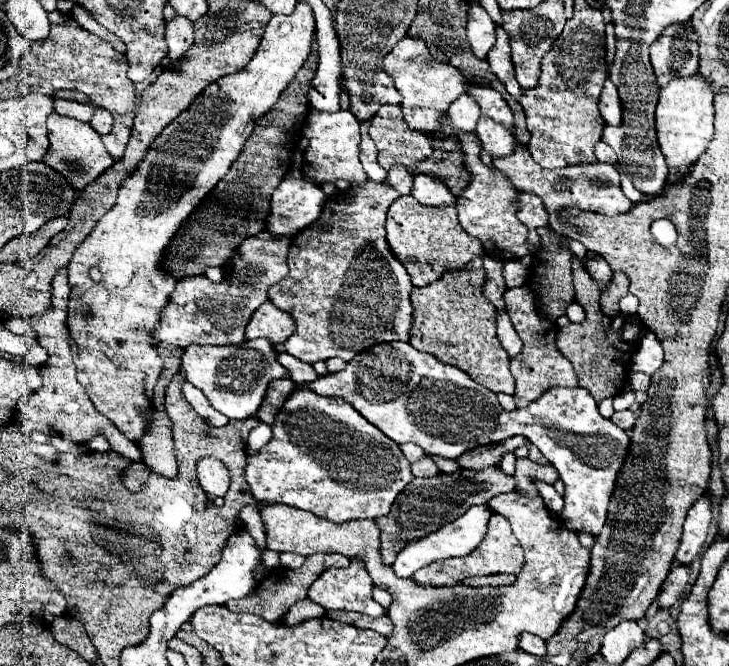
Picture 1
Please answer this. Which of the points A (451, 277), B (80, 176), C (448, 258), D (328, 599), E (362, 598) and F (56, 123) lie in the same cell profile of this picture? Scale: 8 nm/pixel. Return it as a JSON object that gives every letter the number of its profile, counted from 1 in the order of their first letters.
{"A":1,"B":2,"C":3,"D":4,"E":4,"F":2}

